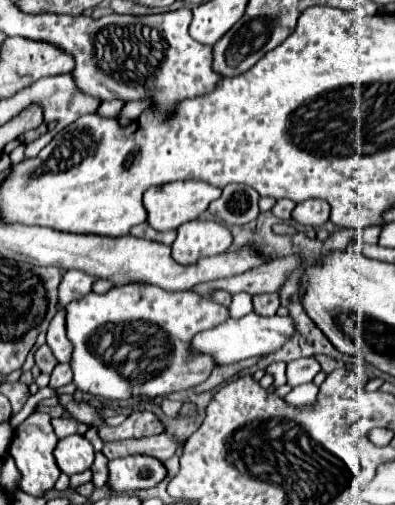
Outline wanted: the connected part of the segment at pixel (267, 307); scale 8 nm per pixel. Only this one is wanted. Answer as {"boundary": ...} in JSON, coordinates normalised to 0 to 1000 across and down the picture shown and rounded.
{"boundary":[[[696,582],[641,586],[641,606],[656,626],[691,626],[706,614],[706,586]]]}

